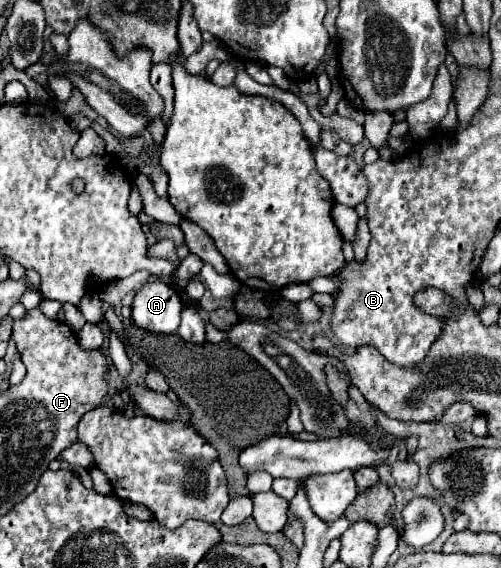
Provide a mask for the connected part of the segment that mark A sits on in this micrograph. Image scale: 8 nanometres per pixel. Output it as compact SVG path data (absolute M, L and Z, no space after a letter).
M155 280L141 286L141 290L135 294L131 320L143 330L171 334L179 328L181 310L183 304L175 290L169 284Z

